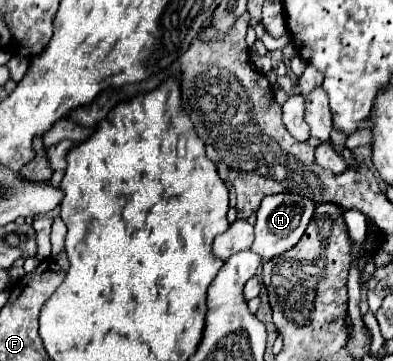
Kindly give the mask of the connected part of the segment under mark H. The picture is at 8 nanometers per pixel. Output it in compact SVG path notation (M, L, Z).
M277 193L277 195L267 195L261 201L261 207L257 211L257 221L255 221L255 241L251 251L261 257L261 261L269 261L291 247L299 243L303 237L311 217L315 211L315 203L309 201L307 197L295 195L295 193Z

